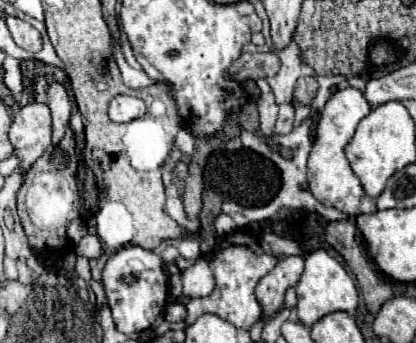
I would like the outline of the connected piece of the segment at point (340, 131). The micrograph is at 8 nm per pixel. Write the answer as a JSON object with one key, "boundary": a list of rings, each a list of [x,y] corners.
{"boundary":[[[346,87],[336,91],[320,111],[320,119],[316,125],[316,139],[312,145],[312,153],[308,157],[308,185],[312,195],[326,207],[334,207],[346,215],[370,215],[376,213],[376,199],[370,197],[360,179],[354,175],[348,159],[346,159],[346,145],[352,141],[358,123],[372,111],[370,103],[366,101],[364,93]]]}

